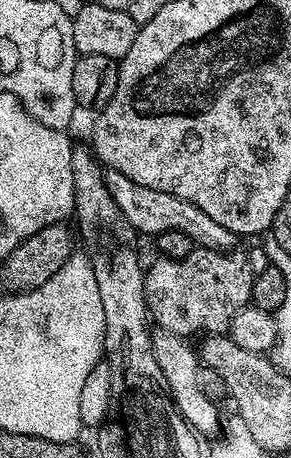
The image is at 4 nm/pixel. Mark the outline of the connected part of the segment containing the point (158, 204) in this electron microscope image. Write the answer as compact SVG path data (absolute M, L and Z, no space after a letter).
M107 171L104 179L120 214L143 237L156 238L162 232L179 232L188 234L188 238L199 248L228 252L235 247L234 233L224 230L220 222L212 222L200 206L192 206L192 202L184 202L184 198L176 198L176 194L164 194L164 190L148 190L148 186L140 186L140 182L132 182L132 178L124 178L124 174L119 172Z

